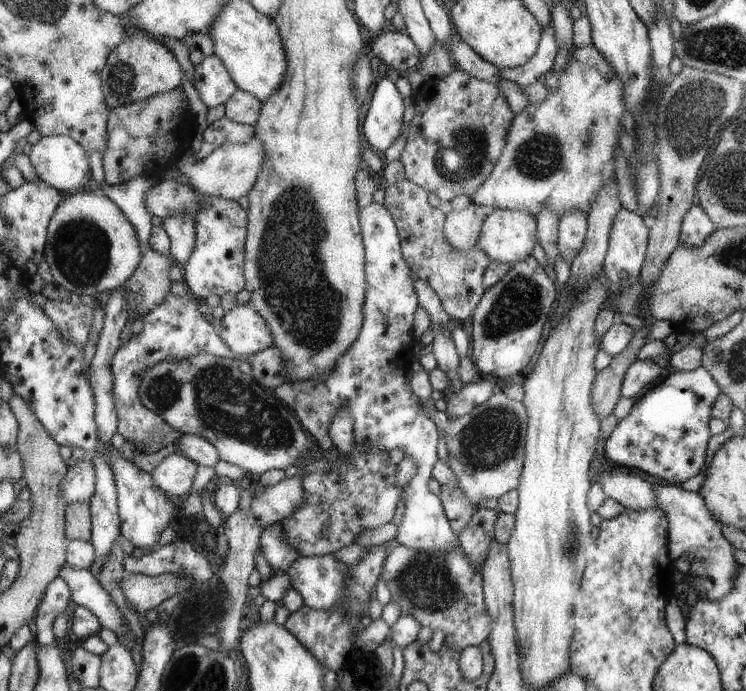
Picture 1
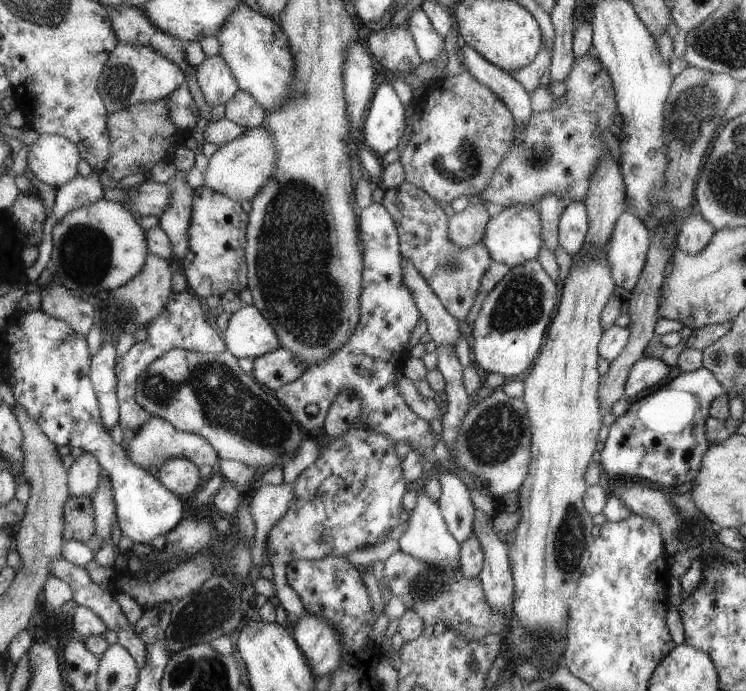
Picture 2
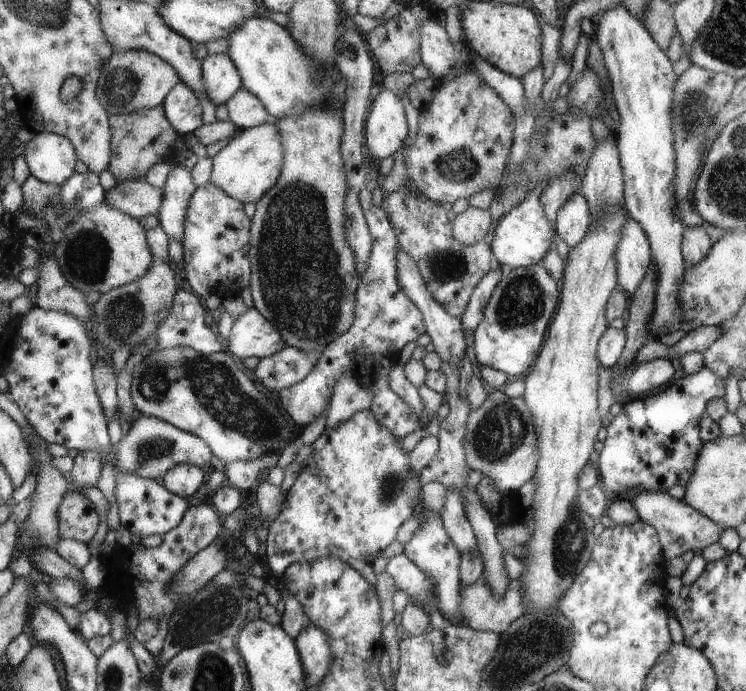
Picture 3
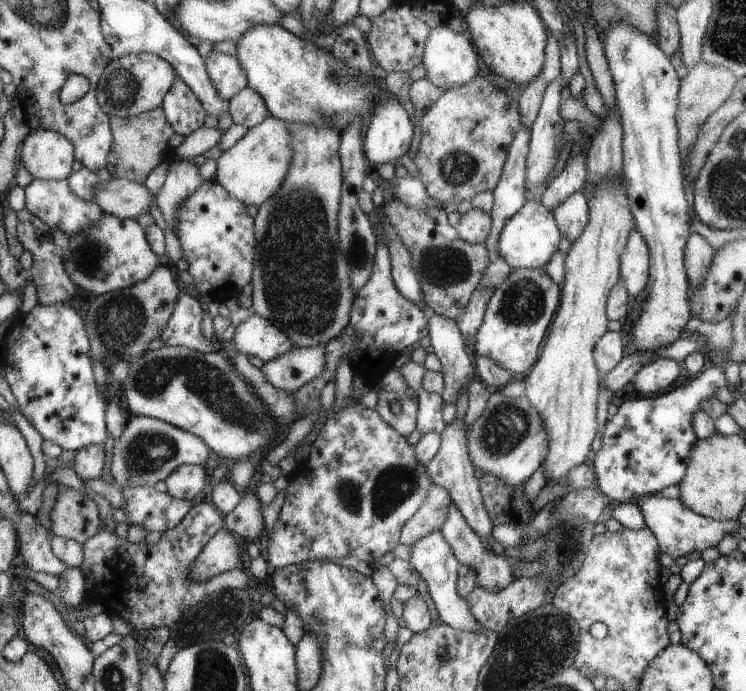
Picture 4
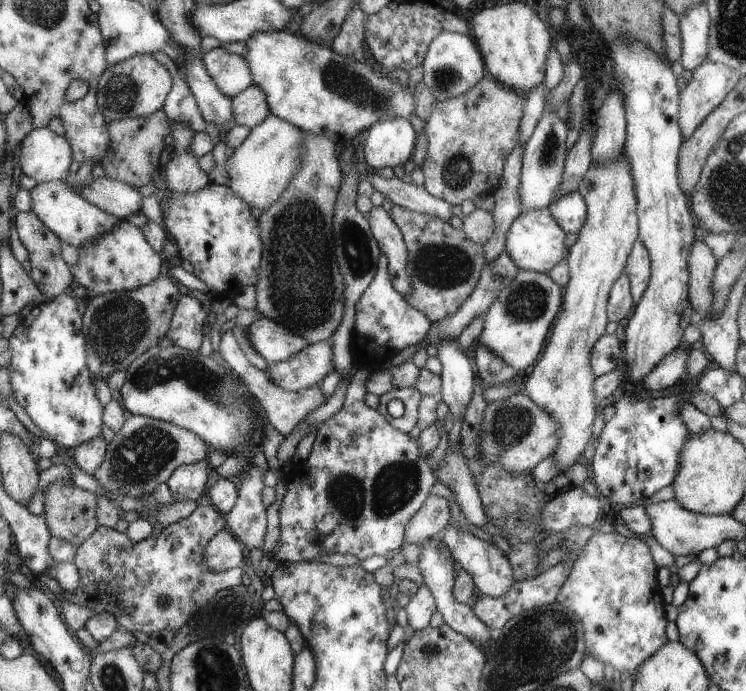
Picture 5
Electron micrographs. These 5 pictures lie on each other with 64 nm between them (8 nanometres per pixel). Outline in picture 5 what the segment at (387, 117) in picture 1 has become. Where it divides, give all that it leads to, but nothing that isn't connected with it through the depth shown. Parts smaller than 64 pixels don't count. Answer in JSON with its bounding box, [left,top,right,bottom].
[363,118,415,172]

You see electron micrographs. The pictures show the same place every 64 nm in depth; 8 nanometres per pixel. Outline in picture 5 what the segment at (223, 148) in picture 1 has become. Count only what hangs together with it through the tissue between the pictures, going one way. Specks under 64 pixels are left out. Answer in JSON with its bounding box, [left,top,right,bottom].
[226,114,301,210]

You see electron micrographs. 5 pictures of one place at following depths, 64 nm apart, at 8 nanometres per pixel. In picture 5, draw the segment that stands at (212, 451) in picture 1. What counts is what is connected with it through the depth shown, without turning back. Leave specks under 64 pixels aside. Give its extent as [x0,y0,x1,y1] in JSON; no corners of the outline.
[92,415,207,498]

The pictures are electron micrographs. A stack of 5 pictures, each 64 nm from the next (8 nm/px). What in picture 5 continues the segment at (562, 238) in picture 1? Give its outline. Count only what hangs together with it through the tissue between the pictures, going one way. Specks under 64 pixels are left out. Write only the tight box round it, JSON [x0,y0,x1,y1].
[547,191,586,234]

